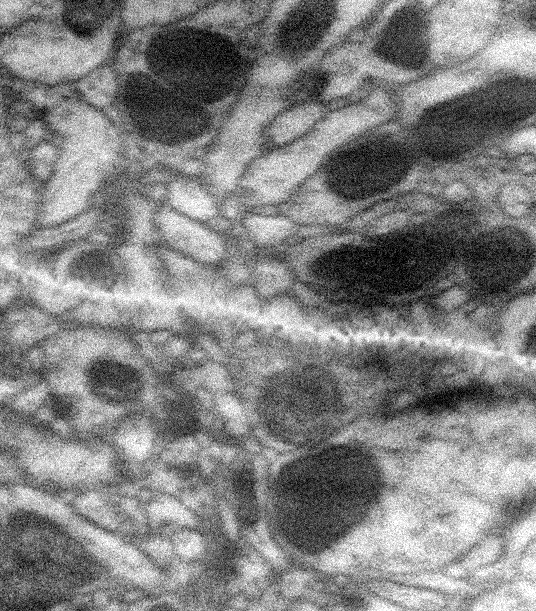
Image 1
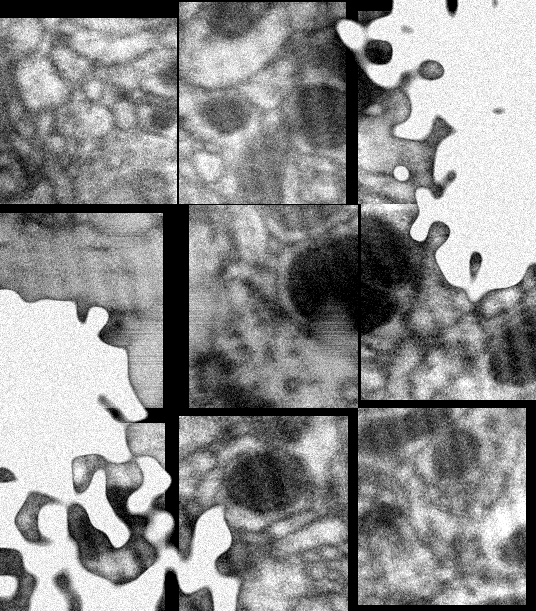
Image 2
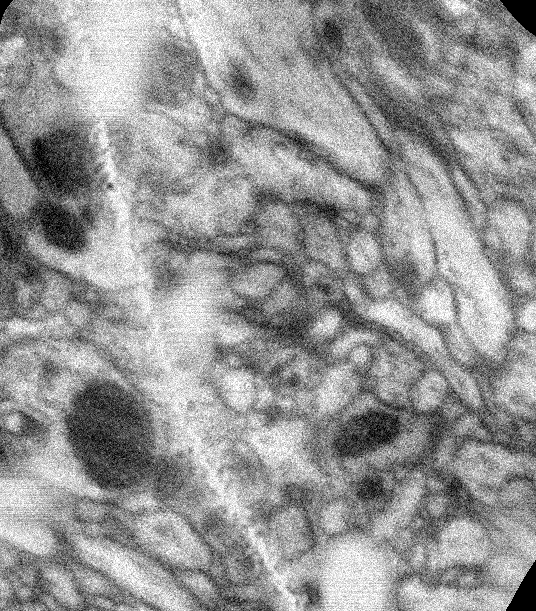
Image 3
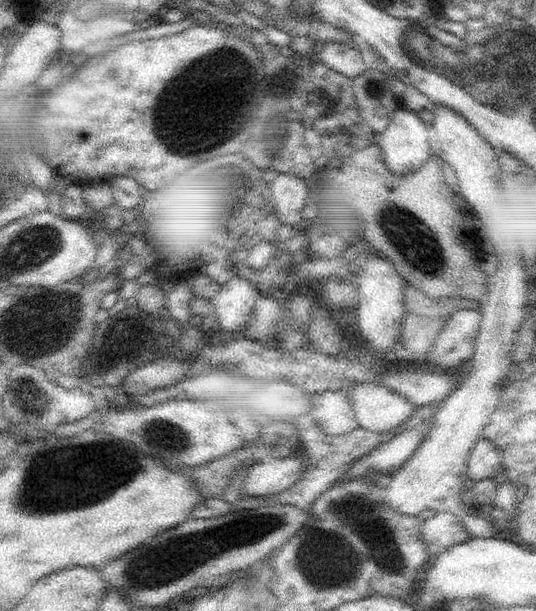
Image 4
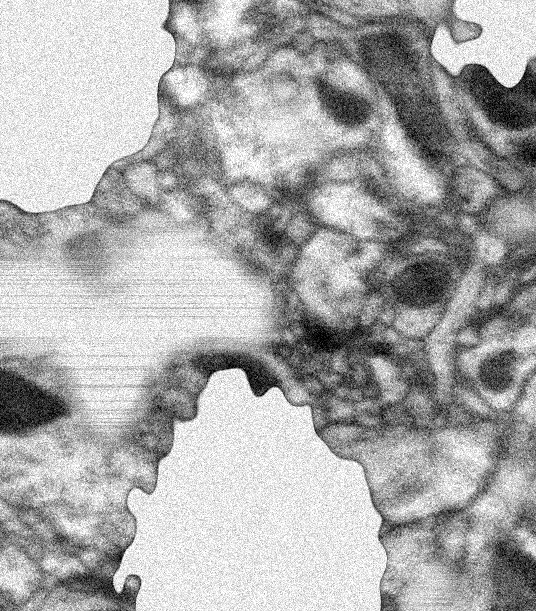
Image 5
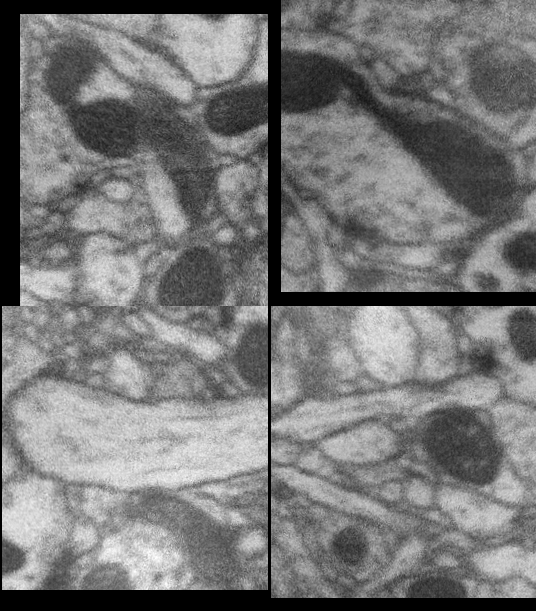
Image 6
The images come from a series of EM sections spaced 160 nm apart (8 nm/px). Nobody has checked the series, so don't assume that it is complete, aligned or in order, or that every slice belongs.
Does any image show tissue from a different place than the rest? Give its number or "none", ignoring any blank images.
none

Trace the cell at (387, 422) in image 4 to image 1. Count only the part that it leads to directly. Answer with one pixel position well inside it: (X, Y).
(191, 239)

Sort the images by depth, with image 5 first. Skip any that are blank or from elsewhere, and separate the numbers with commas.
5, 6, 2, 1, 4, 3

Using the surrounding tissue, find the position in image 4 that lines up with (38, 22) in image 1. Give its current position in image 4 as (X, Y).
(487, 604)

